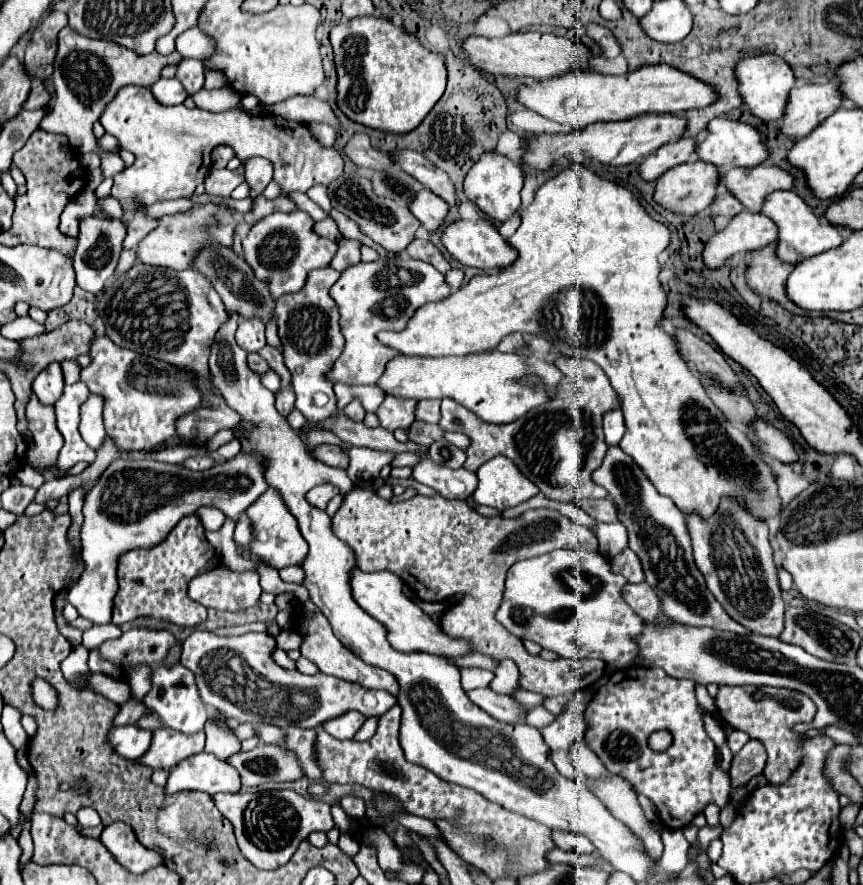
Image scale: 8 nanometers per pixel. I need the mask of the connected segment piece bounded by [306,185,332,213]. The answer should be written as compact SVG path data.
M316 185L316 187L308 189L306 195L308 195L314 203L318 203L326 213L332 209L332 205L330 205L330 197L328 197L328 187L324 187L324 185Z

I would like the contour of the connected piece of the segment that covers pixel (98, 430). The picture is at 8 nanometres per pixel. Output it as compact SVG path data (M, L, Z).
M90 395L90 399L82 405L80 433L94 451L98 451L98 447L104 443L106 429L102 423L102 397Z

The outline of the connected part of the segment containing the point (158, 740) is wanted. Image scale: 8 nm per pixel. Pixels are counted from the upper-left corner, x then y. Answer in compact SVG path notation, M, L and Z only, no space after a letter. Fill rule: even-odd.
M168 727L158 729L152 735L150 749L136 759L136 763L144 763L150 769L172 769L180 759L188 755L196 755L204 749L204 733L182 735Z

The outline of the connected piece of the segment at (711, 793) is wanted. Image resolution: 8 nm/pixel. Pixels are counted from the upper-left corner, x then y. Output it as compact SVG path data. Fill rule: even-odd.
M628 667L610 675L608 683L600 687L586 711L586 741L590 749L600 757L608 771L624 771L624 779L638 793L654 801L662 825L670 829L682 829L684 825L688 825L698 813L704 811L708 803L724 807L730 799L730 777L720 769L716 761L716 745L704 731L702 713L694 697L694 685L696 683L692 683L690 679L674 679L662 669ZM660 729L670 731L674 741L666 751L654 753L648 749L648 737L650 733Z

